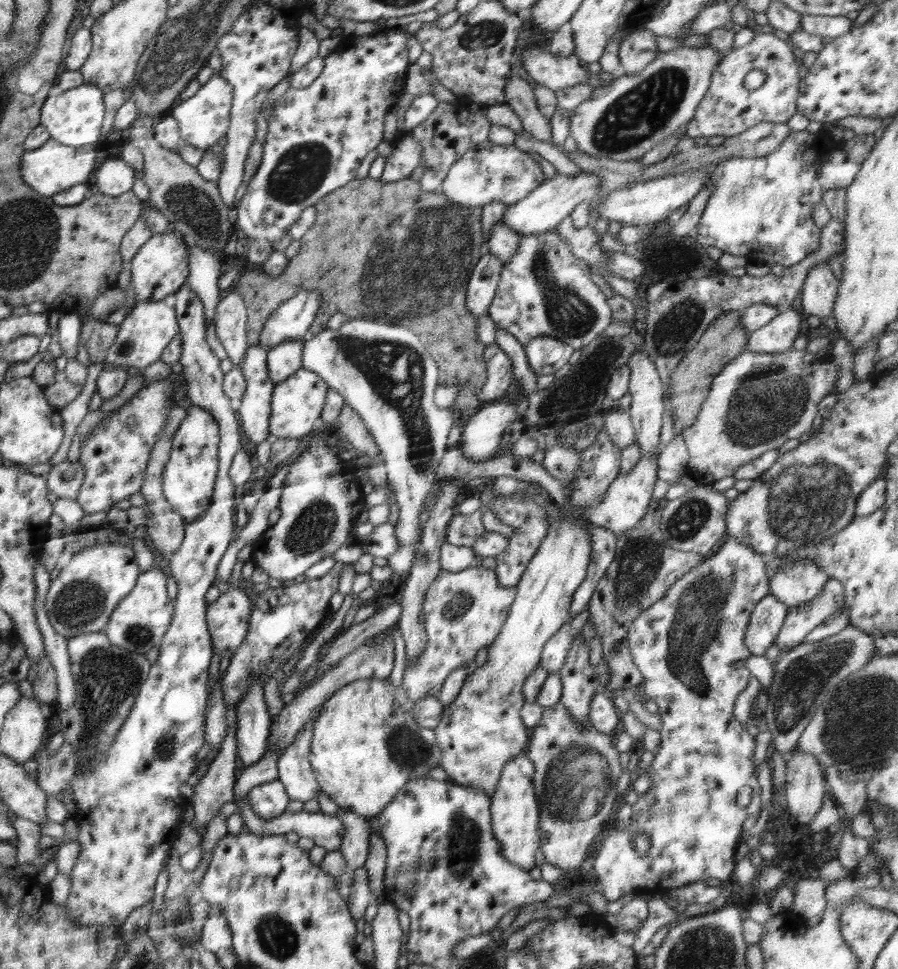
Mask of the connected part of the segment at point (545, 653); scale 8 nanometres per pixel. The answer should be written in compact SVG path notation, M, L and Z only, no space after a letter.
M589 608L572 618L572 620L562 625L562 628L546 642L542 650L540 658L540 666L544 667L549 673L558 673L566 661L568 649L572 645L572 639L576 637L576 633L580 633L584 625L587 623Z

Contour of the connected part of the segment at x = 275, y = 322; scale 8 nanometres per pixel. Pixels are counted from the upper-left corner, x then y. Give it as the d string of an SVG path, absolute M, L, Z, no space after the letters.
M318 289L302 290L283 302L266 320L259 344L272 348L284 341L304 339L318 314L320 302L322 293Z

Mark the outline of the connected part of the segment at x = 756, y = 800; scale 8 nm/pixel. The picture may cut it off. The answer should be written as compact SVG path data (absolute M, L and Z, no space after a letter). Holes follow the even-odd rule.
M726 538L720 547L716 549L711 555L706 556L702 562L688 570L680 580L676 580L672 586L667 590L666 595L658 600L651 608L648 608L643 614L640 614L628 628L627 641L630 651L630 656L634 661L634 665L642 673L644 680L640 686L640 693L644 699L650 699L658 704L660 718L662 720L662 727L659 733L661 734L660 749L655 752L654 760L650 769L646 771L648 778L650 778L650 788L646 793L639 795L638 800L632 805L632 817L628 828L618 830L616 826L610 835L604 837L600 850L595 853L594 858L591 860L594 872L597 876L597 884L601 887L601 893L606 901L612 903L624 894L628 894L631 890L640 887L652 888L658 894L664 894L668 890L684 886L685 884L706 881L708 878L717 878L720 881L726 880L734 871L736 862L734 861L734 850L738 847L739 843L743 841L742 825L746 822L749 816L759 816L761 811L762 802L760 802L761 788L758 784L756 769L754 766L754 750L755 739L746 731L743 725L734 717L733 706L734 700L742 690L748 686L749 678L751 676L748 668L740 667L734 668L732 664L737 660L744 660L750 657L752 652L744 644L744 631L746 625L750 621L750 614L756 607L756 604L765 598L770 593L768 588L769 578L766 570L766 558L760 555L756 550L746 547L744 544L739 544L735 539ZM742 786L750 786L751 802L747 806L741 807L737 803L737 796ZM636 833L648 833L652 839L652 848L642 856L634 850L632 846L632 837Z

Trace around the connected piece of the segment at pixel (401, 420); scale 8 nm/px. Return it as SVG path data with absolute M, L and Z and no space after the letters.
M358 318L358 320L346 321L343 323L341 327L336 329L328 328L326 330L320 331L320 334L316 334L316 336L312 336L308 340L304 342L304 350L302 350L302 367L308 370L312 370L313 373L318 374L320 378L329 386L330 389L336 390L342 394L342 397L345 398L345 404L353 408L364 421L364 424L367 426L372 438L374 438L374 442L376 446L378 446L378 450L380 450L379 454L384 457L384 462L386 463L386 473L388 477L388 484L393 488L393 492L396 492L397 498L396 503L398 504L398 508L400 512L398 512L398 522L395 526L396 537L399 539L399 547L392 556L388 556L387 565L392 568L393 575L398 574L401 579L409 574L412 565L414 564L414 557L416 556L416 549L418 547L418 543L420 542L420 533L422 531L419 530L419 516L422 511L424 511L424 504L426 502L426 497L430 492L430 489L433 484L436 483L434 479L434 474L436 468L439 466L439 463L448 452L446 446L446 440L448 438L448 434L450 432L450 428L453 424L456 423L458 412L452 410L452 408L438 408L434 405L434 392L435 388L439 384L438 380L438 365L434 362L432 355L426 350L426 347L420 342L420 339L414 332L408 330L405 326L393 325L393 324L384 324L378 322L376 319L372 318L368 320L368 318Z

